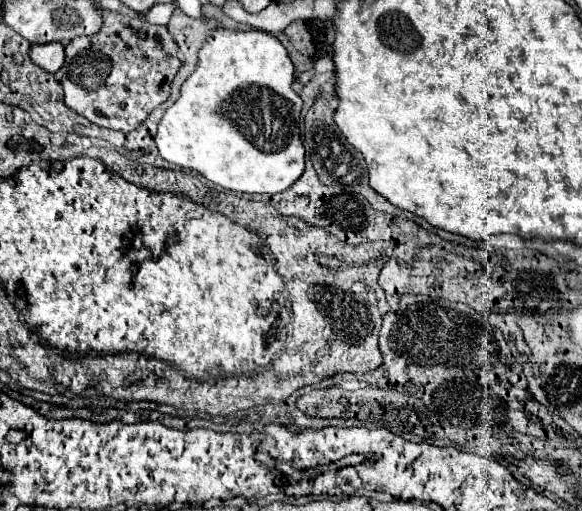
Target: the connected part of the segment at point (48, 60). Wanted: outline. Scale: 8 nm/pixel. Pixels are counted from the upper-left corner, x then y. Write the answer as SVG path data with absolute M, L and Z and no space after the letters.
M47 43L39 47L31 47L31 59L45 71L57 73L65 61L65 47L63 43Z

